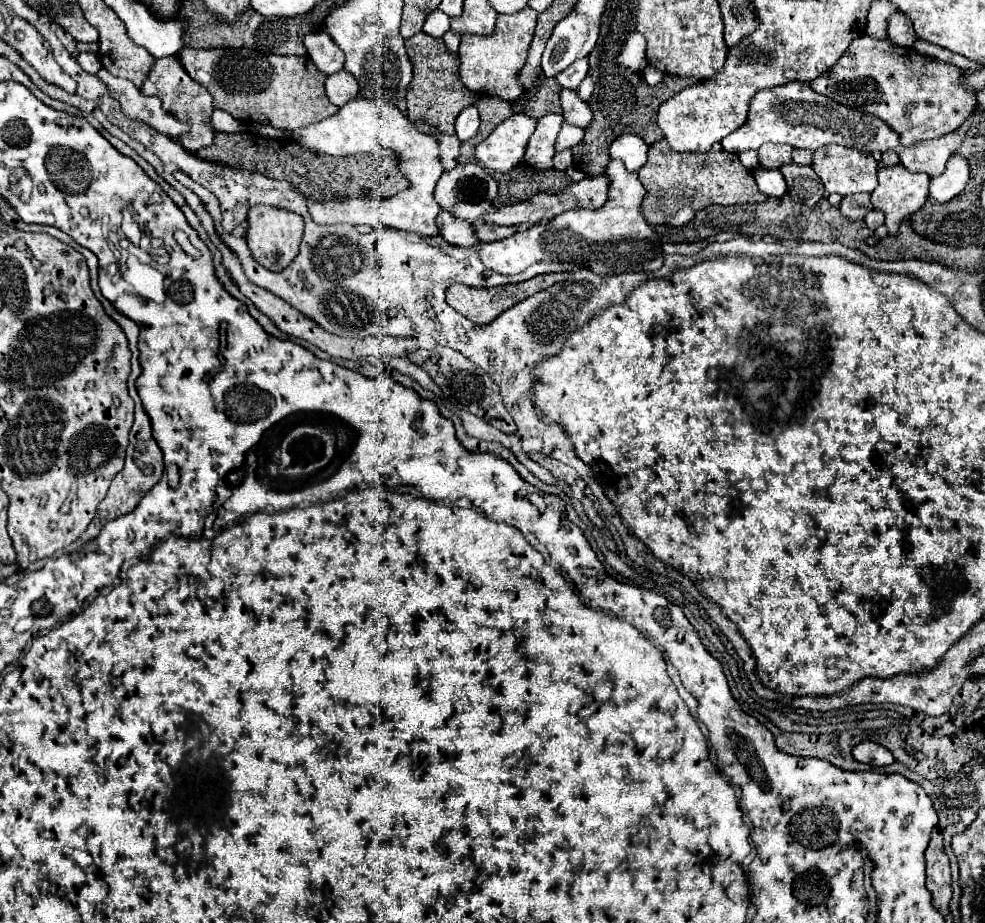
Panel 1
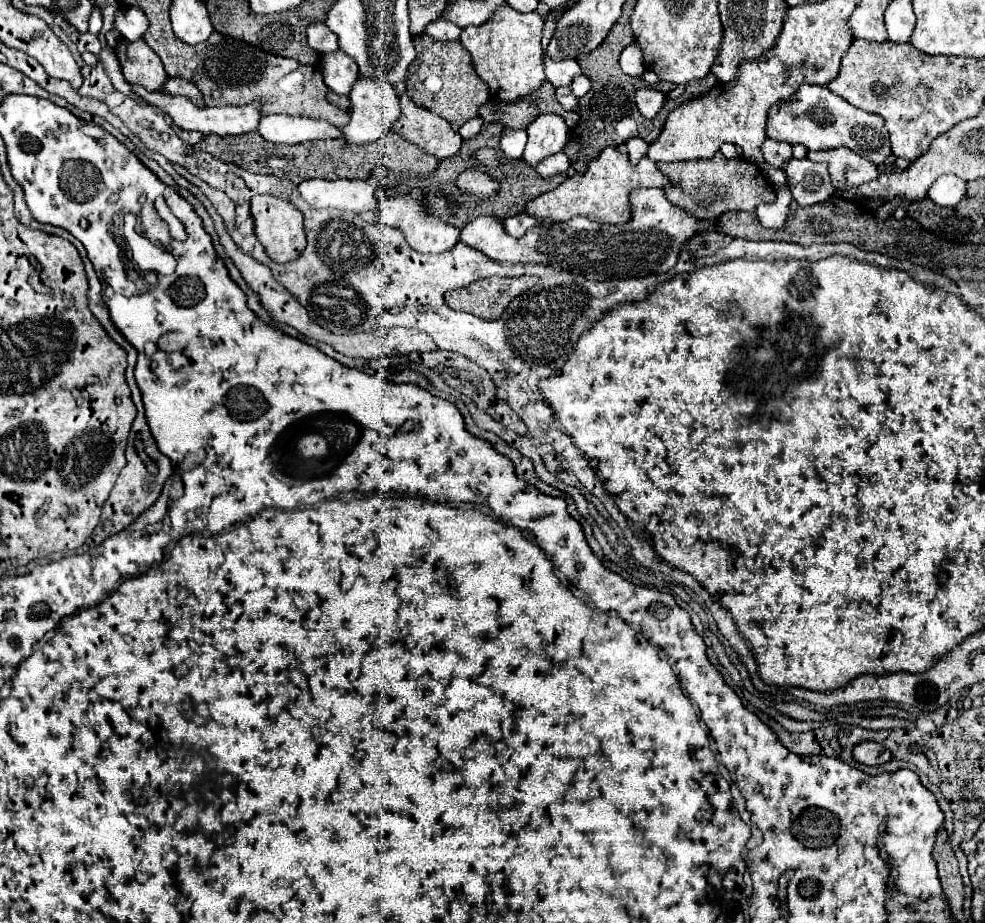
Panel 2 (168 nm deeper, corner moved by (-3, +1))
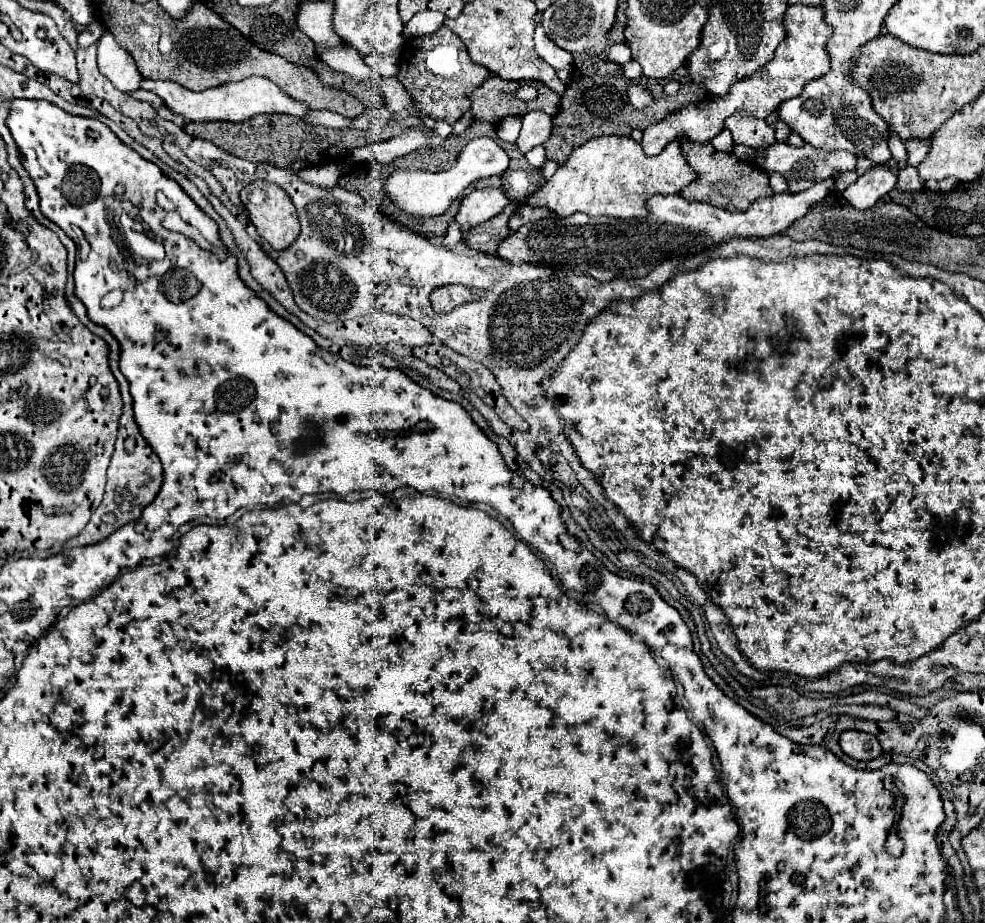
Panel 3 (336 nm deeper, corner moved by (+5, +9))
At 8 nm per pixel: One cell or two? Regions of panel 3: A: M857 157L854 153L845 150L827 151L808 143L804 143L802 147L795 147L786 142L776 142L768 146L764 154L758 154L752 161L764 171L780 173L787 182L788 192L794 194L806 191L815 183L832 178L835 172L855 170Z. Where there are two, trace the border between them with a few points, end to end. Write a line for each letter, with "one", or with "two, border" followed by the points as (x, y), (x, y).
A: one

